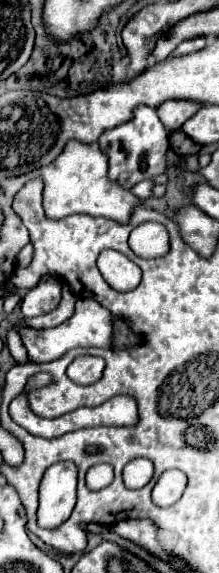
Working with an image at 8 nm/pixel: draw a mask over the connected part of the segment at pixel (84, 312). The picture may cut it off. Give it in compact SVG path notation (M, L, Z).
M79 298L77 306L75 306L75 314L55 326L55 328L47 328L47 330L33 330L33 328L25 328L19 330L21 340L29 352L31 362L53 362L57 358L61 358L65 352L69 352L71 348L111 348L113 344L113 320L111 320L111 312L107 308L103 308L99 302L91 300L91 298Z

